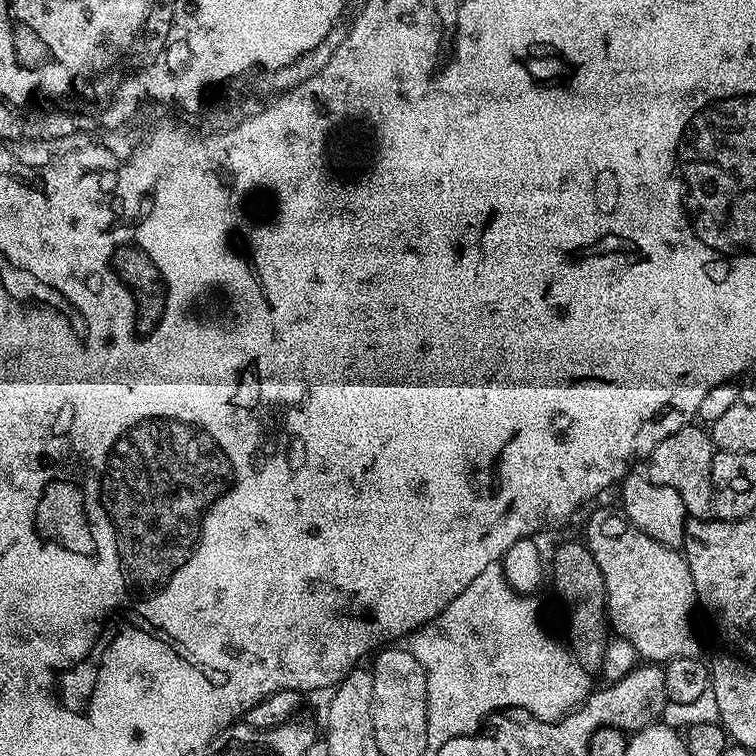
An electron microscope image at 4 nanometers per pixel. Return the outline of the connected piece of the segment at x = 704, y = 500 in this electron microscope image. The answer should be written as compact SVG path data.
M689 422L678 430L678 434L670 434L670 438L654 446L646 461L646 475L655 484L670 486L670 490L678 490L678 498L682 498L682 506L686 506L691 519L710 520L713 519L712 460L716 453L717 449L712 443L711 435L699 423Z

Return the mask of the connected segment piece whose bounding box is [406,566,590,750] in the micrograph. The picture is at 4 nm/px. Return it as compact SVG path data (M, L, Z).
M493 566L482 570L482 574L478 574L478 578L474 578L474 582L470 582L470 586L466 586L466 590L462 590L462 594L458 594L448 605L446 605L433 620L426 621L420 625L415 632L411 633L406 640L407 651L412 653L412 657L422 666L422 670L426 674L426 690L428 691L428 721L426 722L426 742L429 749L435 750L446 746L446 742L450 742L459 736L471 736L481 727L480 724L495 708L525 708L525 713L531 714L538 720L551 720L553 722L562 716L567 716L569 712L575 709L576 705L584 703L584 699L588 697L590 691L589 673L582 670L582 666L578 666L572 659L572 653L563 643L560 644L556 640L551 640L546 633L540 629L540 620L536 617L536 604L532 601L533 597L528 594L515 592L508 584L508 580L504 577L503 571L499 567Z

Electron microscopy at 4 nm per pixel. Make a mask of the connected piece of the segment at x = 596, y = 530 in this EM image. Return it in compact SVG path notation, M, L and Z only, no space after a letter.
M600 508L590 513L583 536L606 582L606 615L611 631L630 642L644 662L699 657L700 640L692 629L692 611L697 611L698 601L687 560L677 549L650 538L627 516L616 512Z

